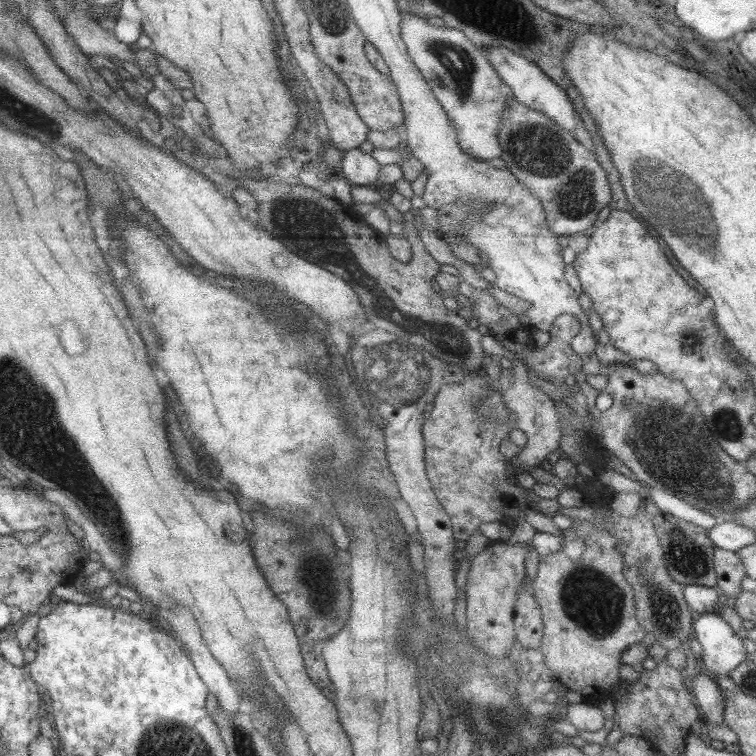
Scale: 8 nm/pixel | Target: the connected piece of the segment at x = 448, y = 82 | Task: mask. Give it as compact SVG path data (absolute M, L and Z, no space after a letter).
M409 9L402 12L399 32L410 59L456 130L460 149L475 158L497 158L501 152L497 140L500 112L505 99L511 98L513 94L497 76L479 46L465 36L463 31L433 26Z

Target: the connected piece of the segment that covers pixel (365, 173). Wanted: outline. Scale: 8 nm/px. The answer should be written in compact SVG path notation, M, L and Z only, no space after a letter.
M357 147L341 153L336 173L349 184L366 185L377 182L380 164L368 153L363 153Z

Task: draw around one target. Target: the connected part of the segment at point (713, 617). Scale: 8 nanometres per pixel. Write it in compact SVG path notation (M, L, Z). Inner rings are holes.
M717 611L698 614L692 623L692 637L702 646L698 660L712 673L727 675L742 660L745 649L731 627L721 619Z

